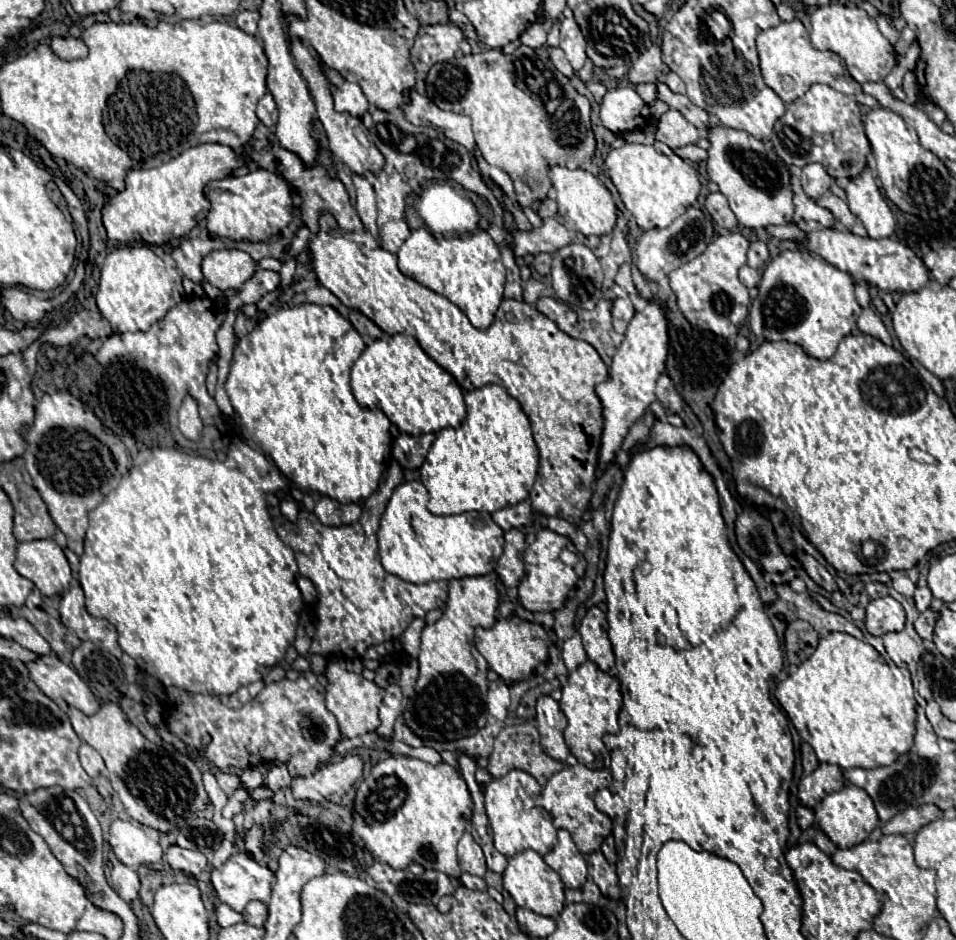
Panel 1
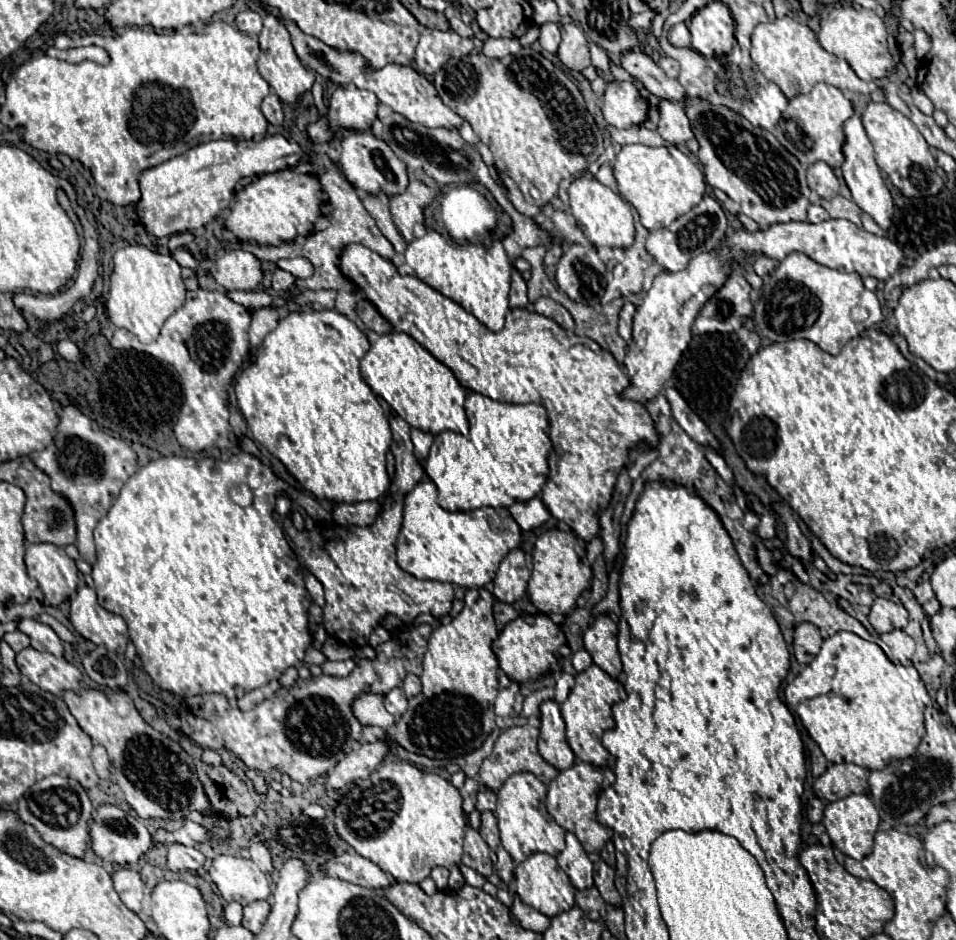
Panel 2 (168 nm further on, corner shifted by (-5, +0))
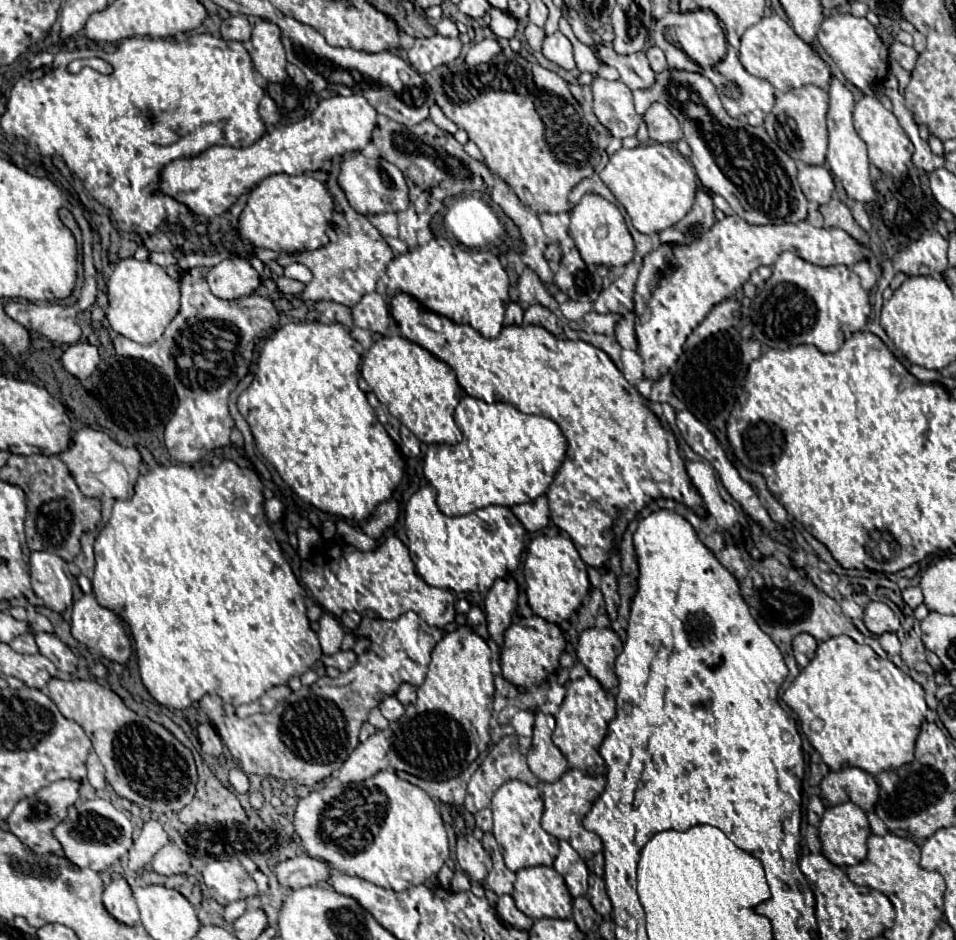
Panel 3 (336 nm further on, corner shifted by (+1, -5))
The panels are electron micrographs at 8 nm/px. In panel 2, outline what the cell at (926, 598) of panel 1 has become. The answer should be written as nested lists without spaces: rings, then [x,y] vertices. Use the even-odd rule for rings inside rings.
[[[923,581],[923,583],[919,583],[917,587],[915,587],[915,599],[923,605],[923,603],[927,603],[929,599],[933,599],[935,595],[933,595],[933,589],[931,589],[931,583],[929,581]]]

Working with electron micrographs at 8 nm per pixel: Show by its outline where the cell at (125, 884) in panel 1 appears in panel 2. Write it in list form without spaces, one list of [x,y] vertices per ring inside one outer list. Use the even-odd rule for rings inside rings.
[[[117,869],[113,873],[113,889],[119,893],[121,901],[135,913],[141,911],[141,901],[145,895],[145,885],[135,869]]]

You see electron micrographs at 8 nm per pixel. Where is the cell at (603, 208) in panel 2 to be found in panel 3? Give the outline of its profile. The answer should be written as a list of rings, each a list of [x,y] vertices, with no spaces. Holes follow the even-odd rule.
[[[585,194],[573,208],[571,208],[571,224],[569,232],[581,252],[581,258],[589,264],[607,264],[607,266],[625,266],[631,262],[635,244],[627,230],[625,218],[613,202],[607,202],[599,194]]]

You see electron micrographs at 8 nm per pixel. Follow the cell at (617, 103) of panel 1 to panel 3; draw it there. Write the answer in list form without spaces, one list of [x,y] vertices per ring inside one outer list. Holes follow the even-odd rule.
[[[595,78],[593,90],[593,112],[599,122],[609,128],[615,138],[635,136],[641,116],[633,108],[631,90],[623,82],[609,82],[605,78]]]

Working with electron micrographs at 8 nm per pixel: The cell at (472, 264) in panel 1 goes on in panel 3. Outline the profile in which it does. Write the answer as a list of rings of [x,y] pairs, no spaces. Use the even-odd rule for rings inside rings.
[[[433,238],[425,246],[419,246],[407,254],[401,254],[391,260],[387,266],[387,296],[393,296],[397,292],[407,292],[415,296],[423,308],[433,310],[441,316],[447,316],[449,320],[457,324],[469,324],[473,326],[483,338],[495,338],[501,328],[503,328],[503,314],[509,302],[509,278],[505,268],[501,266],[497,254],[493,252],[479,252],[479,250],[469,250],[463,246],[451,246],[449,241],[443,238]]]

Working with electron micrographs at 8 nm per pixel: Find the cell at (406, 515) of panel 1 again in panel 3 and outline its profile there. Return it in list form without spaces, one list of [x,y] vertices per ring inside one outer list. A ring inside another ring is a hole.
[[[423,486],[405,504],[405,534],[415,570],[429,586],[453,592],[487,592],[495,578],[517,568],[525,530],[505,506],[483,508],[481,518],[475,512],[445,516],[435,504],[435,488]]]

